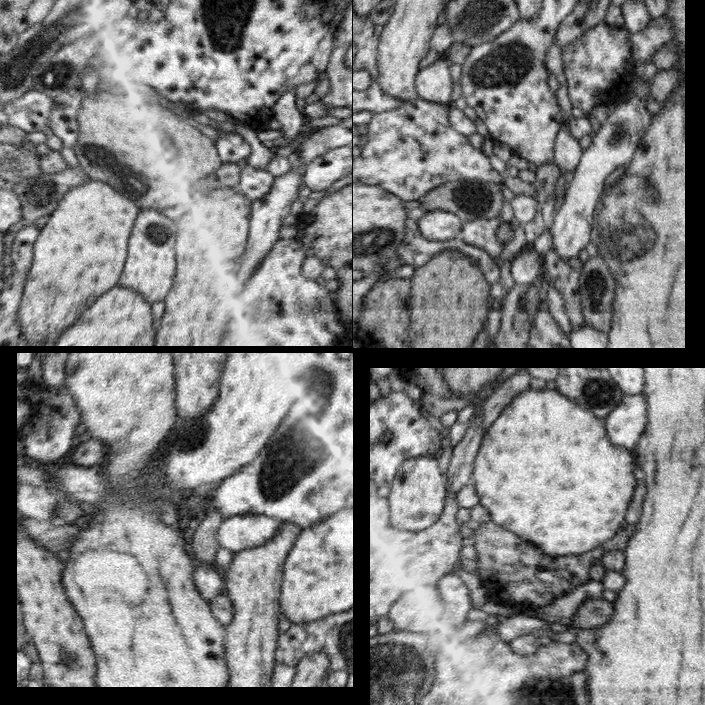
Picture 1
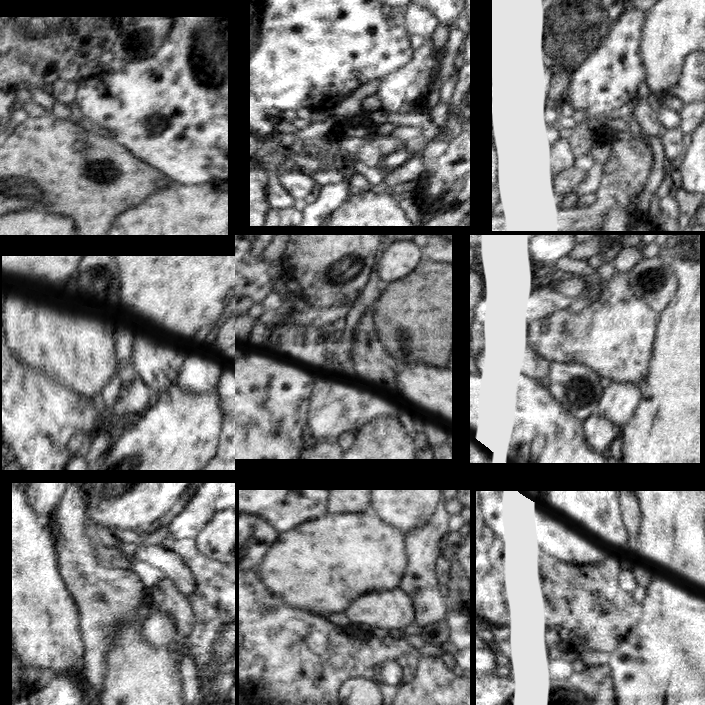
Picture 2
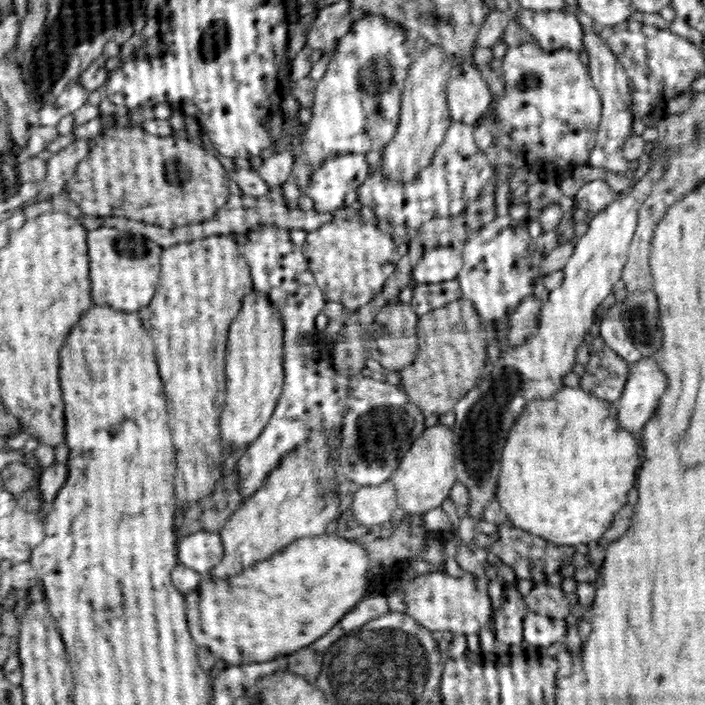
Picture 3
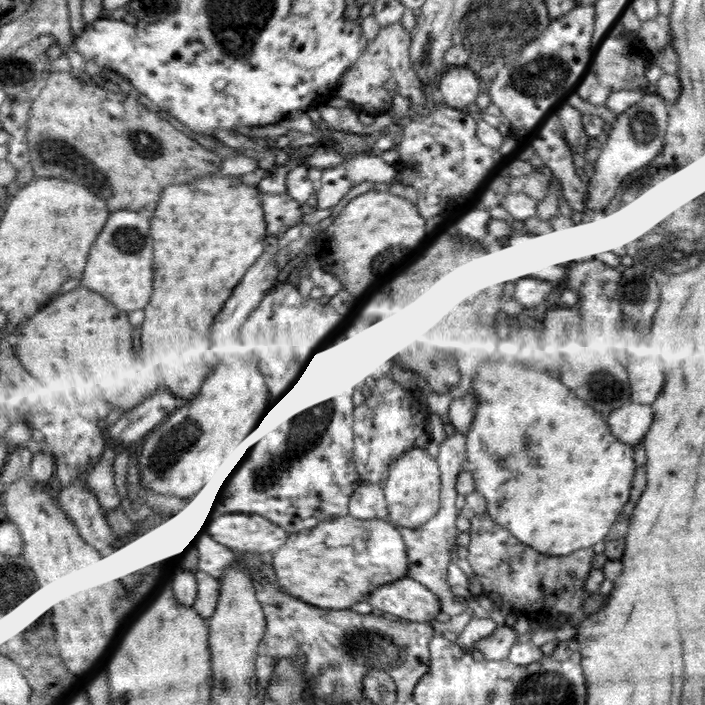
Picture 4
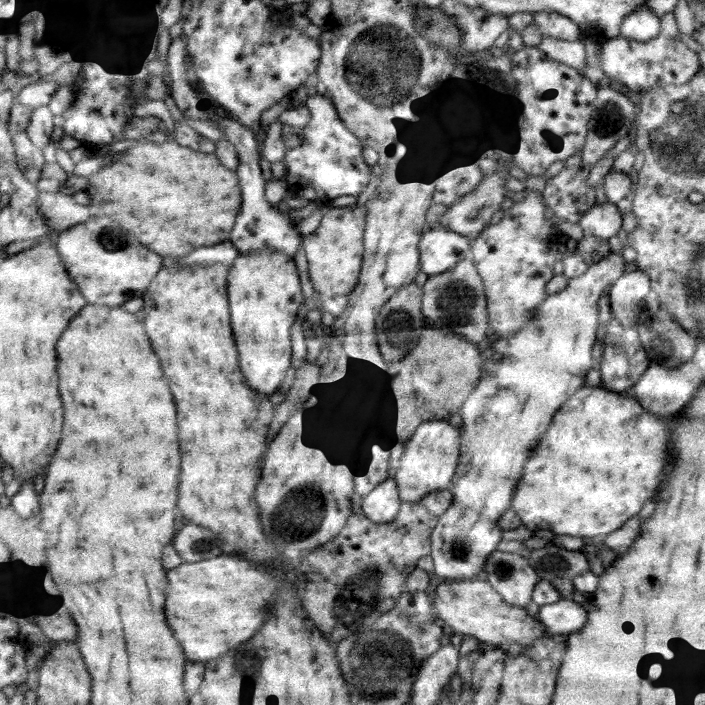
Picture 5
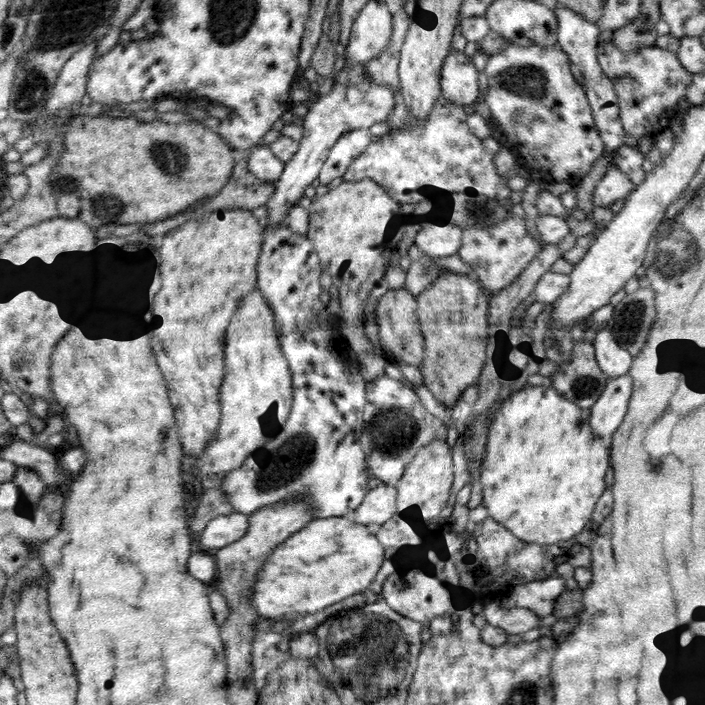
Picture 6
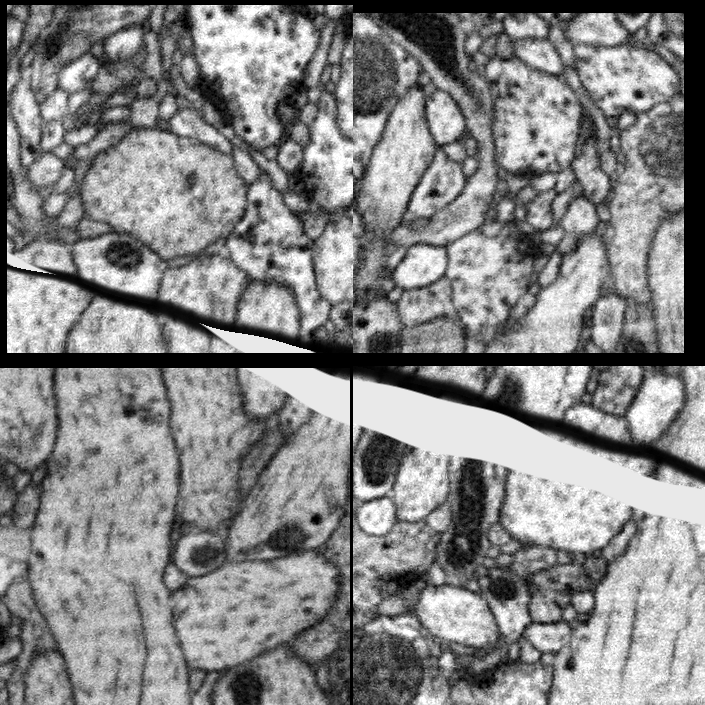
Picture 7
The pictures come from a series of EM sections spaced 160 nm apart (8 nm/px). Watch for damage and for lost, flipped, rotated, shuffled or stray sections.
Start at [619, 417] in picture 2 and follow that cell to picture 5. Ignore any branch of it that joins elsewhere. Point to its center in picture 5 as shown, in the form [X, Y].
[628, 292]

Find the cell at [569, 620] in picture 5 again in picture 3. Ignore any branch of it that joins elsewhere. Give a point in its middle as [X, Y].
[538, 630]

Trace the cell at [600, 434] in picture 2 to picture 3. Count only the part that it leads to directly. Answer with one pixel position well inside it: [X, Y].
[647, 383]

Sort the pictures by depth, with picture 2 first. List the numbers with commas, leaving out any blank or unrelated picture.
2, 4, 1, 6, 3, 7, 5

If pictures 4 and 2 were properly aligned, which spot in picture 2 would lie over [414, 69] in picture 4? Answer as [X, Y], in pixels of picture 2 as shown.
[443, 80]

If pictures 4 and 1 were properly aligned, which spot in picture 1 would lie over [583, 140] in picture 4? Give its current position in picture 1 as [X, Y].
[568, 143]

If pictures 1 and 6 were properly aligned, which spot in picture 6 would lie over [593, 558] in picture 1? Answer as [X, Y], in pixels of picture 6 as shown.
[565, 551]

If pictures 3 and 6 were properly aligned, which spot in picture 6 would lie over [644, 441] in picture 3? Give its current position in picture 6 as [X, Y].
[619, 440]

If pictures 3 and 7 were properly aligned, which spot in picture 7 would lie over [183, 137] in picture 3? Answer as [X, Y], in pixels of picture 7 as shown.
[195, 128]

